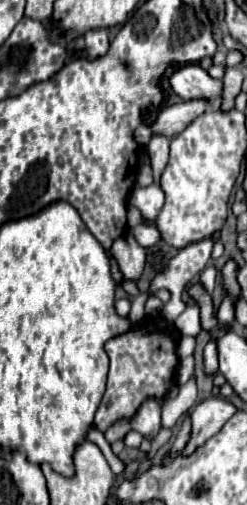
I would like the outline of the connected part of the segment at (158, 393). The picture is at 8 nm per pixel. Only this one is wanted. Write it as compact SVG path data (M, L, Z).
M145 319L145 325L125 335L113 337L105 343L105 353L109 355L109 377L103 401L95 413L95 427L105 431L117 419L133 417L139 405L149 397L163 397L169 387L175 383L177 375L177 329L157 331L151 319Z

